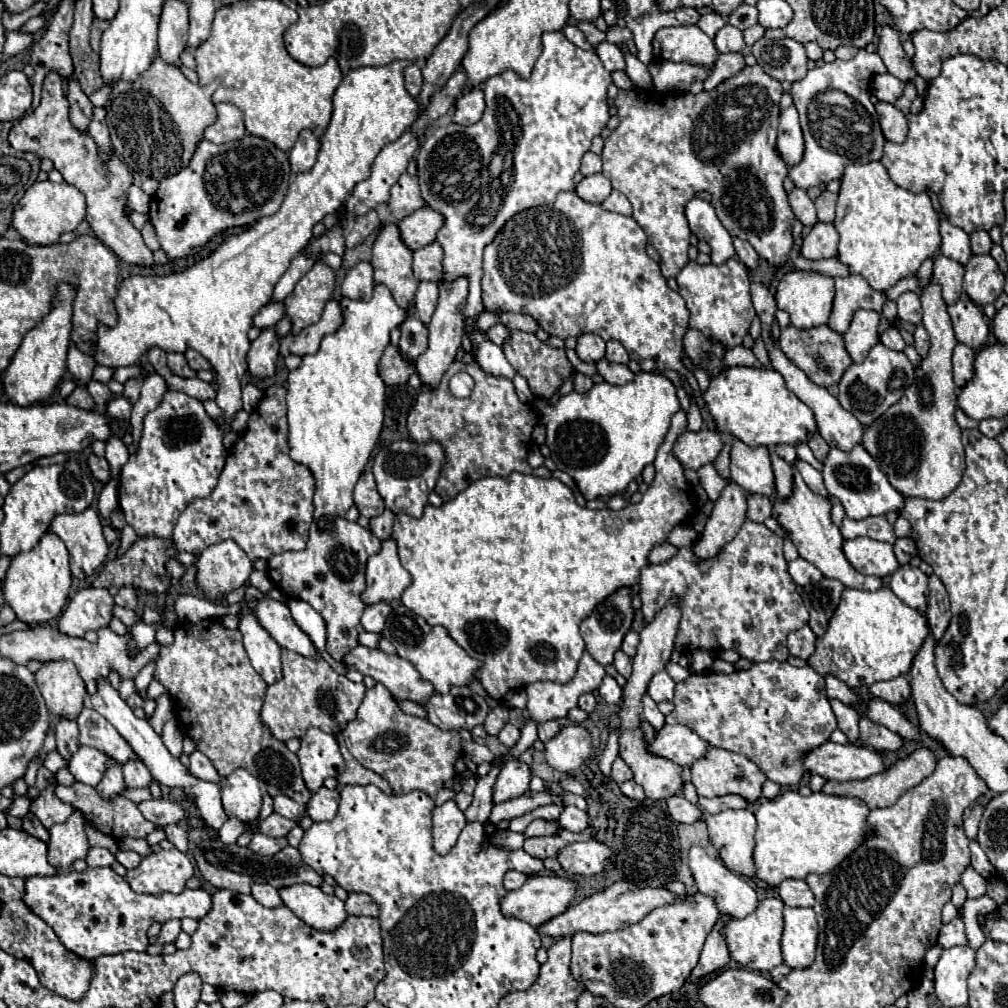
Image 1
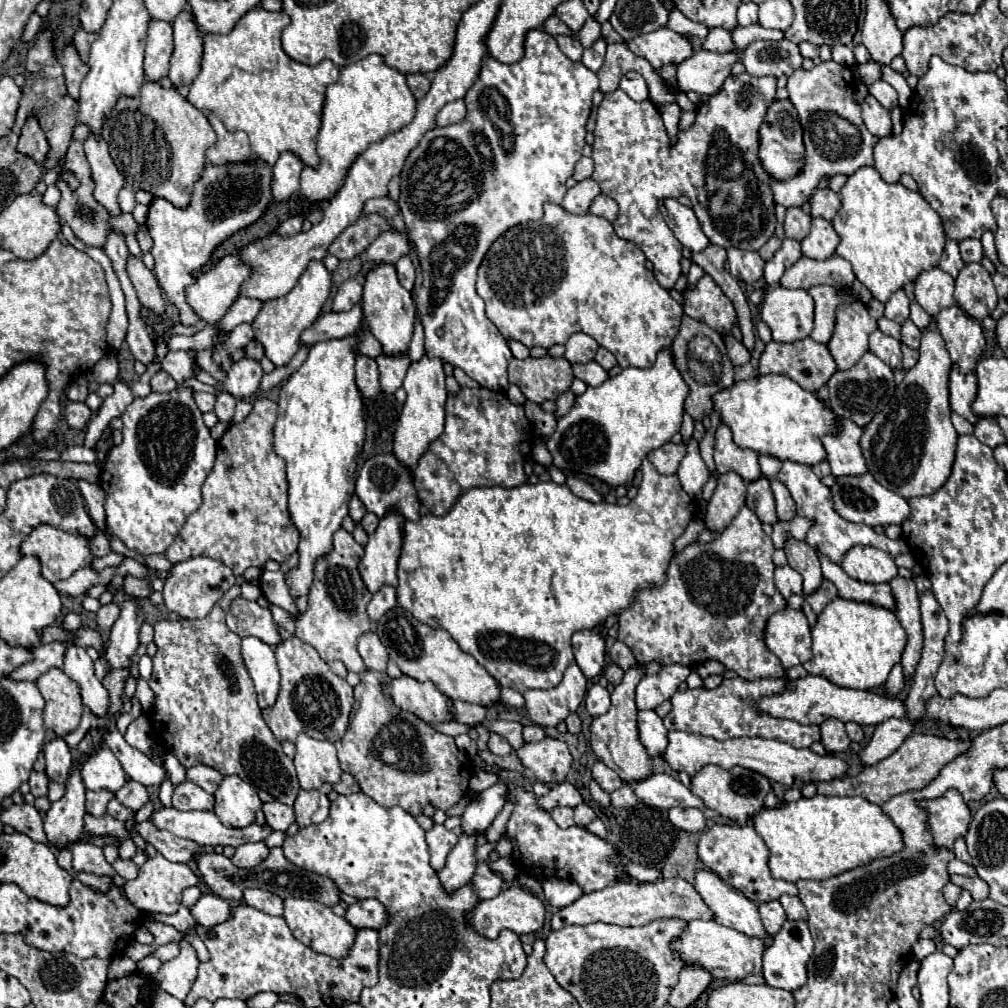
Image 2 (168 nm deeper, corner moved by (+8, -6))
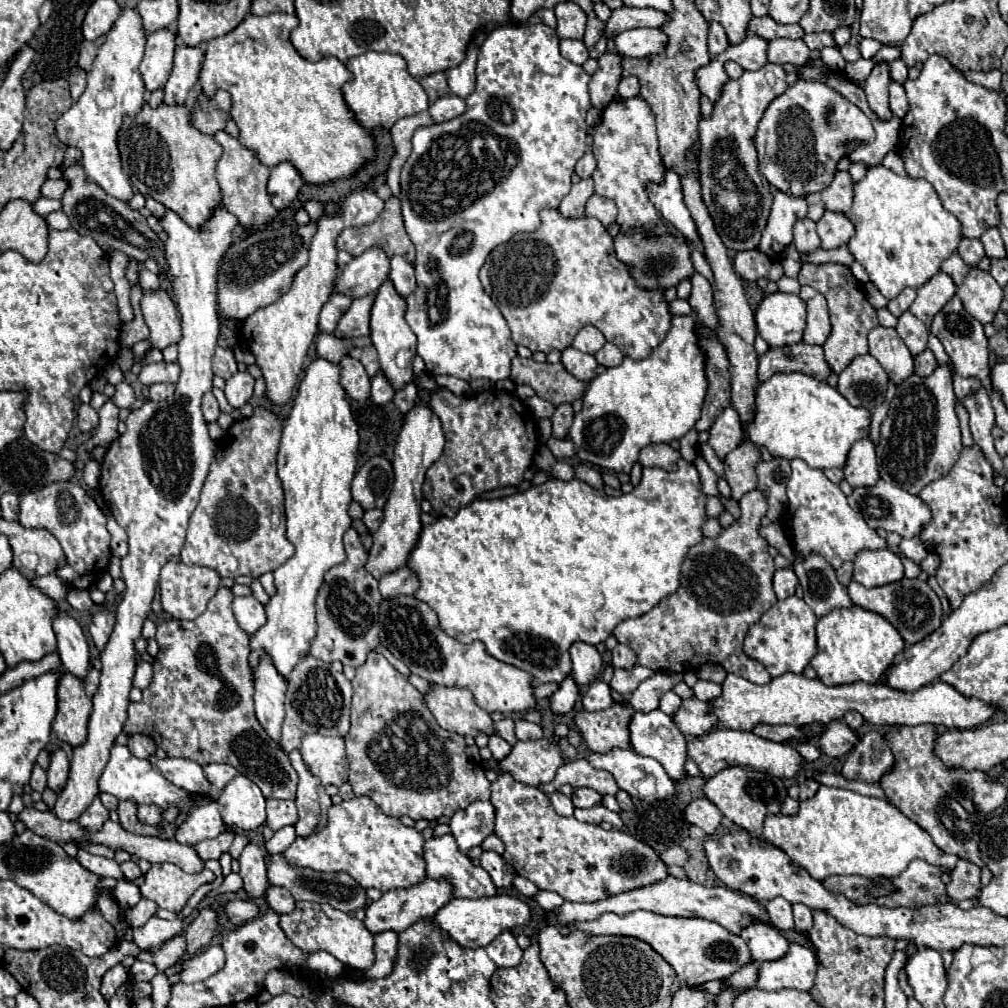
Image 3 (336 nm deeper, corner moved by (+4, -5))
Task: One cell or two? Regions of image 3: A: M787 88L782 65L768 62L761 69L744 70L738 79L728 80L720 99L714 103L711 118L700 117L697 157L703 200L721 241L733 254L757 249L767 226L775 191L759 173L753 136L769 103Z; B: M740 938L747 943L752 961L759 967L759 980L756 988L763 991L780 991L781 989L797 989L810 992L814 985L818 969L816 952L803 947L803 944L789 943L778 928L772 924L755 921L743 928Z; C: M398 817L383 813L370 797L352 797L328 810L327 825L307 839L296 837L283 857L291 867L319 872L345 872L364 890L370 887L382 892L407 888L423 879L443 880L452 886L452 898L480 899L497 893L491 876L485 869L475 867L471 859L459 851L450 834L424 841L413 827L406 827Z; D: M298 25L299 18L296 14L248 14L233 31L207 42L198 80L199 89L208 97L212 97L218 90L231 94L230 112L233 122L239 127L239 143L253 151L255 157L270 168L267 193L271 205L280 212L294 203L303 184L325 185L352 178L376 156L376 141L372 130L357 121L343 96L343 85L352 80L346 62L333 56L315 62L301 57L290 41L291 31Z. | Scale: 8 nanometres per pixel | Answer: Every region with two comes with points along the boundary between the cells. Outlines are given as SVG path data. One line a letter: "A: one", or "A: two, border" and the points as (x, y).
A: one
B: two, border (790, 943), (787, 952), (781, 958), (765, 960), (758, 964)
C: two, border (424, 841), (421, 848), (424, 875), (426, 877)
D: two, border (270, 168), (286, 160), (299, 173), (304, 183)

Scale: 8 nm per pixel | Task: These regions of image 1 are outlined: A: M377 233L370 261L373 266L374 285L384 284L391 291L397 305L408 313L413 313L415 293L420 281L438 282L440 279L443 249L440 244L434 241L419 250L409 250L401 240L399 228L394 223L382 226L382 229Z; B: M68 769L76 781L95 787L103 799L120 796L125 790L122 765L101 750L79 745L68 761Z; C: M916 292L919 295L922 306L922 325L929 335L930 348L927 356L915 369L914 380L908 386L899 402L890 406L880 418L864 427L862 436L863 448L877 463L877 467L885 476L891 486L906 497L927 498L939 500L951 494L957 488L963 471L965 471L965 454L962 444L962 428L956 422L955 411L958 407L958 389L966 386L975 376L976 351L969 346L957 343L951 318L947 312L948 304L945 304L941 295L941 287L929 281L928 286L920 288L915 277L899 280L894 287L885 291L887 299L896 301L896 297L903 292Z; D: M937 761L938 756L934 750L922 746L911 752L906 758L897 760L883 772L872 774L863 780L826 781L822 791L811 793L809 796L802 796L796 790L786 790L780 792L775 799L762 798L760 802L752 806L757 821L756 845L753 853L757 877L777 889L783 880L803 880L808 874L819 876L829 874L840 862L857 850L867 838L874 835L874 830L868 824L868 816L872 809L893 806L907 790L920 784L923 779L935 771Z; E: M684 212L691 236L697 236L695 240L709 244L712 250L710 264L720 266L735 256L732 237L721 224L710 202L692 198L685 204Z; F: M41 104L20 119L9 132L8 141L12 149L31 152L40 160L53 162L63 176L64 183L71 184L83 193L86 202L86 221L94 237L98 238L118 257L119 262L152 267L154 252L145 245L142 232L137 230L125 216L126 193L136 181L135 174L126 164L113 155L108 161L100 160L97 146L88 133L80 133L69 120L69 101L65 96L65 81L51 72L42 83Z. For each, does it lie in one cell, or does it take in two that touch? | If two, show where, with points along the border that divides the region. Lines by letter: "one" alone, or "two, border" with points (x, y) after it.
A: two, border (413, 251), (411, 269), (419, 281)
B: two, border (112, 759), (107, 763), (106, 770), (101, 779), (93, 786)
C: two, border (958, 343), (954, 347), (951, 356), (953, 383), (958, 388)
D: two, border (822, 791), (835, 795), (859, 797), (871, 809)
E: one
F: one

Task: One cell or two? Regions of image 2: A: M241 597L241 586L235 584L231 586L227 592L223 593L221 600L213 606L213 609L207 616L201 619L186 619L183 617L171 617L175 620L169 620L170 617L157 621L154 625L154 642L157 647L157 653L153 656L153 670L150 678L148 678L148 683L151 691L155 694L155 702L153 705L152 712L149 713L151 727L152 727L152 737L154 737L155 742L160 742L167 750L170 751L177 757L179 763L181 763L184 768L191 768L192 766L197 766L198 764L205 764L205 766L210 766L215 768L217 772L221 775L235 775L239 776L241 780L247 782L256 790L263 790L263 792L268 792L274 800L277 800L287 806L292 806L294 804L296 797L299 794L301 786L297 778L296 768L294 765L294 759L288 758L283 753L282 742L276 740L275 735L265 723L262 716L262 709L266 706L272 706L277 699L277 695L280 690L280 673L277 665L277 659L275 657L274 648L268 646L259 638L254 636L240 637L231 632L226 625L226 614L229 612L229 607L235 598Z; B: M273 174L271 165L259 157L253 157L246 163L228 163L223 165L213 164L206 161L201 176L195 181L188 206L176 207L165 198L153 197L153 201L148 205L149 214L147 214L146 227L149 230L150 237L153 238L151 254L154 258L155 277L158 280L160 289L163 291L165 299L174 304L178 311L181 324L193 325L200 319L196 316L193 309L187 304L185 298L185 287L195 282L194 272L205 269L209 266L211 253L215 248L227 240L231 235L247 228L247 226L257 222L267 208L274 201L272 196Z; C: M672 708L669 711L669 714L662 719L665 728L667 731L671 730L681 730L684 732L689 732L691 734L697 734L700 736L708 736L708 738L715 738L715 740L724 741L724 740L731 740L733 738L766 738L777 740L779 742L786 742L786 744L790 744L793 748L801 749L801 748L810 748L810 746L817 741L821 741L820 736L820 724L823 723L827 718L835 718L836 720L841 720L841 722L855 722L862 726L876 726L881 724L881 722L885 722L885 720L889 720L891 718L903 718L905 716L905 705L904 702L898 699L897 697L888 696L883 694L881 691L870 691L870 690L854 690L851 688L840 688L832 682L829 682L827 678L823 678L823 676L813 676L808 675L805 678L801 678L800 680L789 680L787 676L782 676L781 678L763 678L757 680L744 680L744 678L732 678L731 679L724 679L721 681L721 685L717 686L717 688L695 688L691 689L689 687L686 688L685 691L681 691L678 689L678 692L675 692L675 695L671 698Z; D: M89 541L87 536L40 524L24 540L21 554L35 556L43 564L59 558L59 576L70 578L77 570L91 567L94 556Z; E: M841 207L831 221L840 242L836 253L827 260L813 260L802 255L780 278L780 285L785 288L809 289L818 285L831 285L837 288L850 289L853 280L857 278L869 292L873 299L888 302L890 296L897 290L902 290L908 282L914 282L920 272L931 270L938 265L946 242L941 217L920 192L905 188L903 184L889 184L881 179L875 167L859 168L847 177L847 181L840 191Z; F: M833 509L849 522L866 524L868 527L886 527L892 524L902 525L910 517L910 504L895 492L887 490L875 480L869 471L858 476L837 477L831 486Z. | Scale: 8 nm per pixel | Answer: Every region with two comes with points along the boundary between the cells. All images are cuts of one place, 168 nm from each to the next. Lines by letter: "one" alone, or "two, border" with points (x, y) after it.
A: two, border (242, 637), (240, 653), (249, 677), (252, 680), (257, 703), (261, 709)
B: one
C: two, border (792, 681), (784, 691), (764, 696), (758, 707), (775, 717), (819, 725)
D: one
E: two, border (835, 253), (850, 263), (852, 273), (856, 277)
F: one

